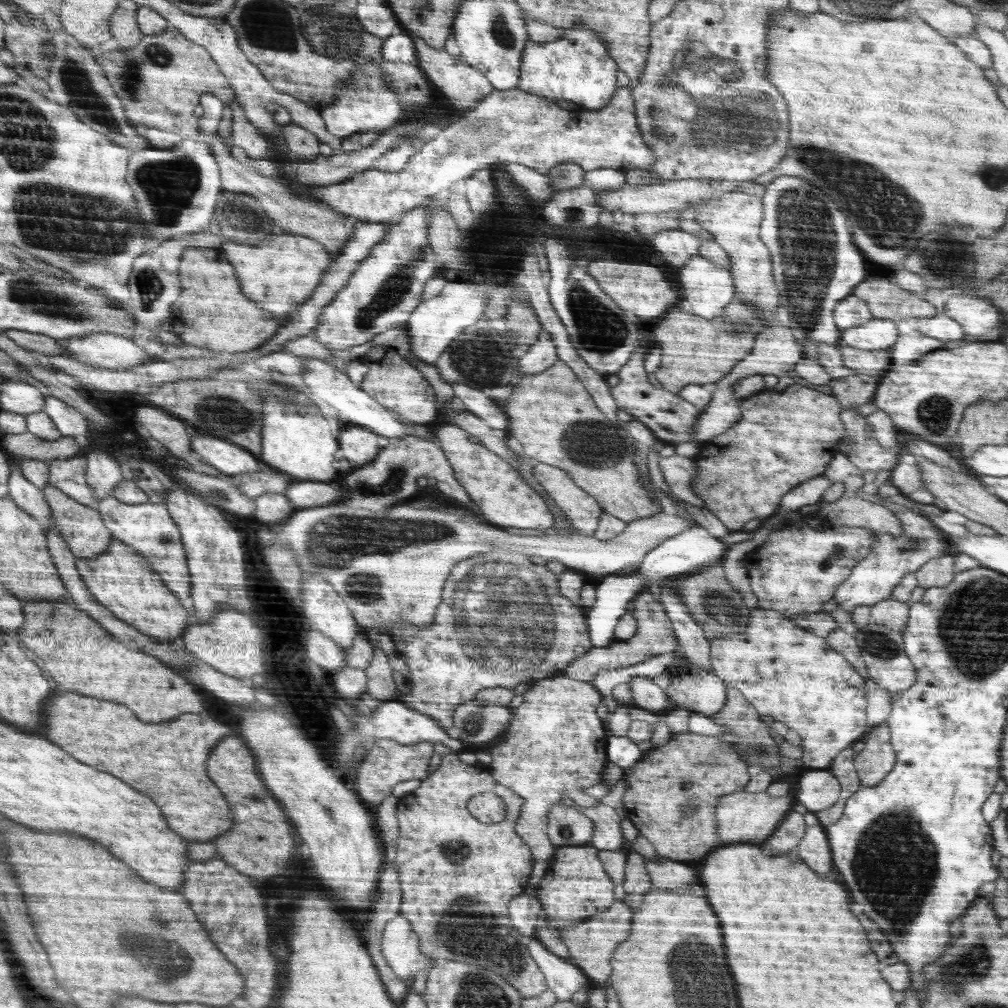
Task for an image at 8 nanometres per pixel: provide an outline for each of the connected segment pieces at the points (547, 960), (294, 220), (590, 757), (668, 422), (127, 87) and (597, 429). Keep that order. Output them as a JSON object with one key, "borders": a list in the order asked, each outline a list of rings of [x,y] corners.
{"borders":[[[[532,937],[527,949],[547,976],[548,988],[554,992],[558,1002],[571,1000],[578,990],[590,992],[593,989],[595,984],[576,964],[550,953],[540,940]]],[[[214,137],[212,140],[216,158],[220,163],[223,185],[226,191],[248,193],[260,199],[264,210],[279,230],[301,234],[302,236],[306,235],[308,238],[320,242],[328,252],[333,254],[342,250],[352,231],[354,221],[351,216],[337,213],[331,208],[321,207],[315,201],[309,201],[294,192],[289,192],[289,189],[281,183],[262,176],[255,168],[238,160],[233,155],[232,146],[226,144],[222,137]]],[[[556,674],[530,685],[522,696],[522,704],[513,709],[506,740],[490,750],[492,762],[488,771],[496,781],[506,788],[512,788],[516,796],[523,800],[524,812],[520,812],[520,824],[516,824],[516,832],[520,832],[520,839],[530,847],[531,855],[537,861],[548,860],[554,854],[554,846],[548,840],[548,814],[552,812],[552,805],[562,803],[562,792],[579,806],[588,808],[600,803],[598,798],[589,797],[581,790],[601,782],[600,774],[606,764],[606,730],[594,712],[596,704],[602,700],[602,694],[588,682],[576,682],[564,674]]],[[[640,336],[632,358],[617,373],[620,381],[615,386],[609,386],[610,396],[614,398],[618,409],[628,412],[635,420],[644,423],[658,438],[675,446],[693,439],[693,426],[702,416],[702,412],[694,404],[670,391],[664,391],[662,388],[659,389],[650,384],[644,369],[644,359],[653,345],[648,337]]],[[[171,28],[159,35],[145,35],[136,48],[118,48],[95,55],[113,90],[126,106],[131,124],[144,124],[153,129],[174,132],[184,140],[202,140],[200,117],[195,110],[205,94],[215,94],[226,102],[237,98],[230,78],[214,60],[212,53],[190,40],[180,29]]],[[[561,361],[540,374],[518,378],[514,384],[514,393],[504,408],[509,420],[510,436],[518,439],[523,446],[523,454],[528,458],[564,470],[576,486],[596,499],[603,511],[627,523],[656,515],[661,512],[661,504],[651,499],[638,478],[637,464],[634,462],[635,438],[625,426],[623,428],[616,421],[608,420],[588,393],[574,372]]]]}

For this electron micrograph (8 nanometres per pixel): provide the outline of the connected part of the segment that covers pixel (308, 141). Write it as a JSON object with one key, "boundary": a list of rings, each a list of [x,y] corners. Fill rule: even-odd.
{"boundary":[[[294,122],[286,123],[284,126],[284,140],[290,149],[289,161],[311,161],[315,156],[319,155],[319,140],[316,136],[304,127]]]}

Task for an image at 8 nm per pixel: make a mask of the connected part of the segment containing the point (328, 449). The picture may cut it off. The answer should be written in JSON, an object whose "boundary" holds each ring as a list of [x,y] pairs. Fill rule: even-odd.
{"boundary":[[[268,396],[268,400],[264,402],[262,434],[264,434],[262,460],[274,470],[302,480],[332,480],[336,476],[336,470],[332,464],[334,464],[334,452],[338,450],[340,426],[337,418],[324,418],[324,413],[318,407],[309,413],[297,413],[283,409],[282,402],[276,396]]]}

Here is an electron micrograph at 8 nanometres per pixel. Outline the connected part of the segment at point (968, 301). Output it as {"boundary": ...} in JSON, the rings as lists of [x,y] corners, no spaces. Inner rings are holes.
{"boundary":[[[962,294],[947,295],[944,314],[953,318],[967,336],[982,336],[1000,324],[998,308],[982,298]]]}

